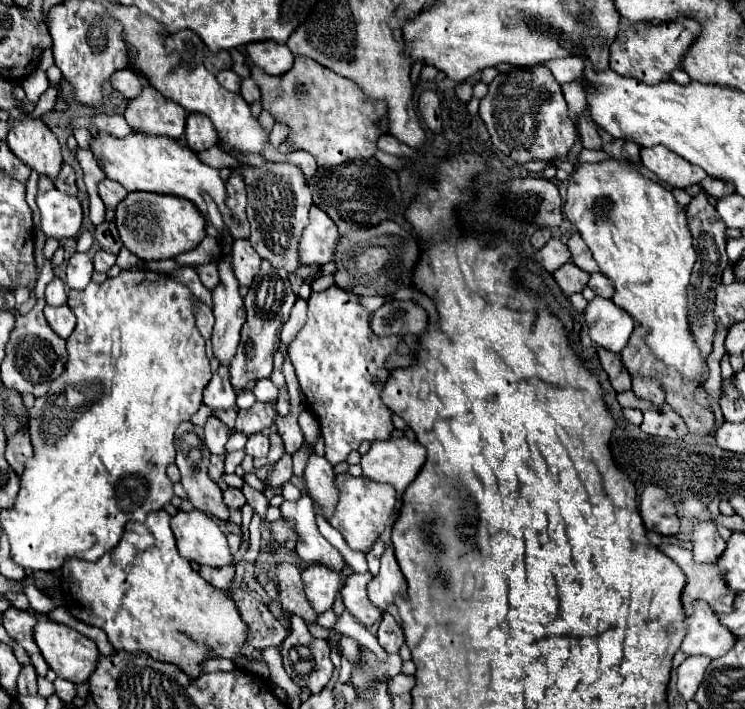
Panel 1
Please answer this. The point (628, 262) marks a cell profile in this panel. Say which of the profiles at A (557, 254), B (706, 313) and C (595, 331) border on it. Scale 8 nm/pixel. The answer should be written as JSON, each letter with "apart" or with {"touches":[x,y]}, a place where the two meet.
{"A":"apart","B":{"touches":[688,287]},"C":{"touches":[624,310]}}

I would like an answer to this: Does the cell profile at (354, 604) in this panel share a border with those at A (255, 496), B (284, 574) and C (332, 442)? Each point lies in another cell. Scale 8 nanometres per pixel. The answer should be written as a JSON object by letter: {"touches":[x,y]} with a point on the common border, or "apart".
{"A":"apart","B":"apart","C":"apart"}

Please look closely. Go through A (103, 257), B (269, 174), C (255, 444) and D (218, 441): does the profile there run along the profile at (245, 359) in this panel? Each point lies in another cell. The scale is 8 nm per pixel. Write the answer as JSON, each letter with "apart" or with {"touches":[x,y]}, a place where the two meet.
{"A":"apart","B":{"touches":[274,265]},"C":"apart","D":"apart"}

